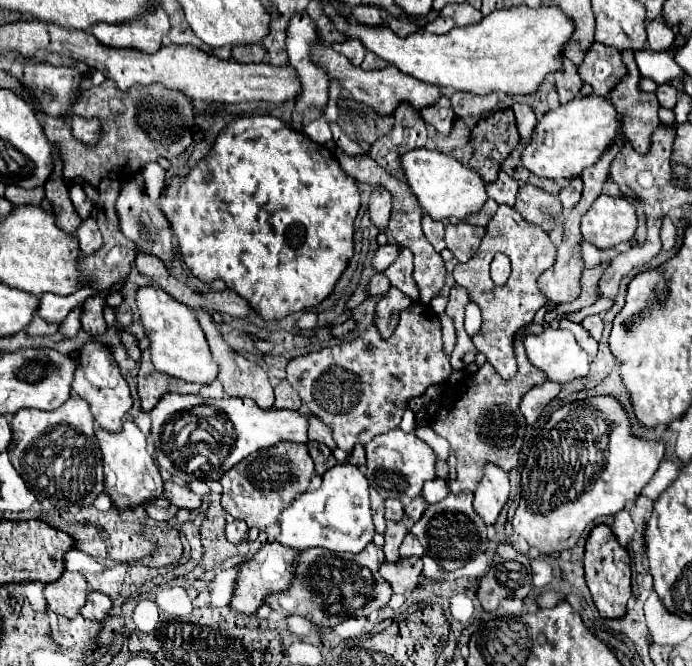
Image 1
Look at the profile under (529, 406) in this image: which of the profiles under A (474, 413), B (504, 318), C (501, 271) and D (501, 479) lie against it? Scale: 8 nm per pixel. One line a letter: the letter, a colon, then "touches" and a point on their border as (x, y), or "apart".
A: touches (523, 396)
B: apart
C: apart
D: apart

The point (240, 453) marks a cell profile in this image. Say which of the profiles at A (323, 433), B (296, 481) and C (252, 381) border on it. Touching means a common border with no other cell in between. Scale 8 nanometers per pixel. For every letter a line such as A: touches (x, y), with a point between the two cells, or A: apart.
A: touches (307, 426)
B: touches (262, 449)
C: touches (251, 399)

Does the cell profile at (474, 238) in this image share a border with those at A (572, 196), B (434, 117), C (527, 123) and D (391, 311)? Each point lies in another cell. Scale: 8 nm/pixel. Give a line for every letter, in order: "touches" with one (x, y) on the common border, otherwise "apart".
A: apart
B: apart
C: apart
D: apart

